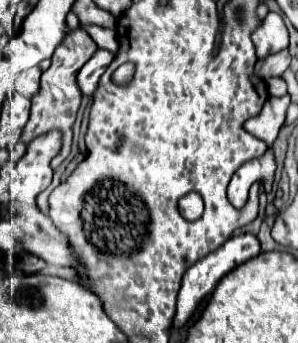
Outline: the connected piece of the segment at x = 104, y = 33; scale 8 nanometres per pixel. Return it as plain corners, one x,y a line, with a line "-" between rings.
91,26
91,28
87,28
87,32
91,34
91,38
95,40
95,44
97,44
99,48
105,48
105,50
109,50
109,52
113,52
113,54
119,50
119,44
117,44
117,32
115,32
115,30

